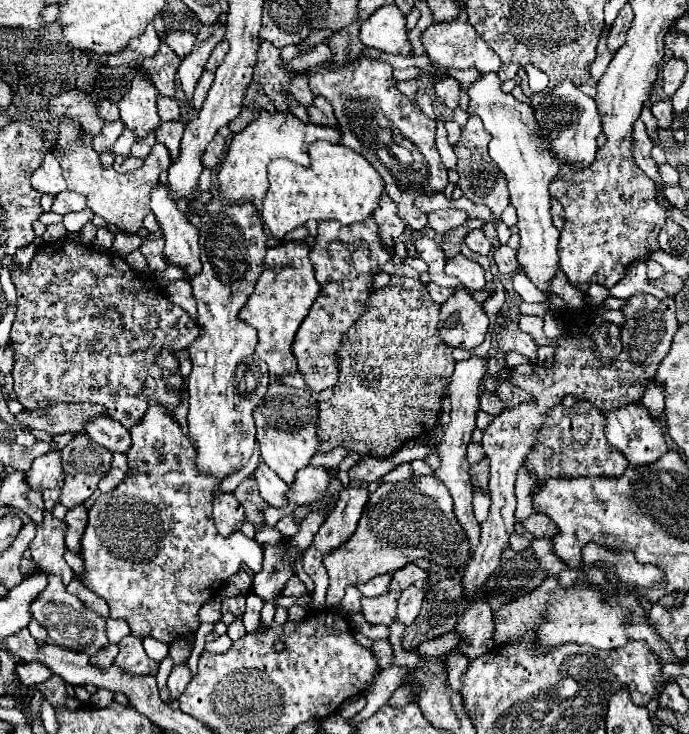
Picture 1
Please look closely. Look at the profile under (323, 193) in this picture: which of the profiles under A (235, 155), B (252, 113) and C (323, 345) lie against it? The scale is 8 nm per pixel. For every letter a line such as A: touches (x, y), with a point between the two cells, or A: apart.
A: touches (293, 163)
B: apart
C: touches (343, 224)

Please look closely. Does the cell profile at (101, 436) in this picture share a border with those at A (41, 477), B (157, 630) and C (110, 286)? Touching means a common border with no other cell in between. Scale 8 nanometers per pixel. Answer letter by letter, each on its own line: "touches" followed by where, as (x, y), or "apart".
A: apart
B: touches (130, 440)
C: touches (117, 421)

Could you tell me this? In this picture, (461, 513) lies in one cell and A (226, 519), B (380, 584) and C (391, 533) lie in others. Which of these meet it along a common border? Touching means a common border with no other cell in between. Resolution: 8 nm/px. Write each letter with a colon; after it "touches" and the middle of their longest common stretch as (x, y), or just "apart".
A: apart
B: apart
C: touches (455, 515)

